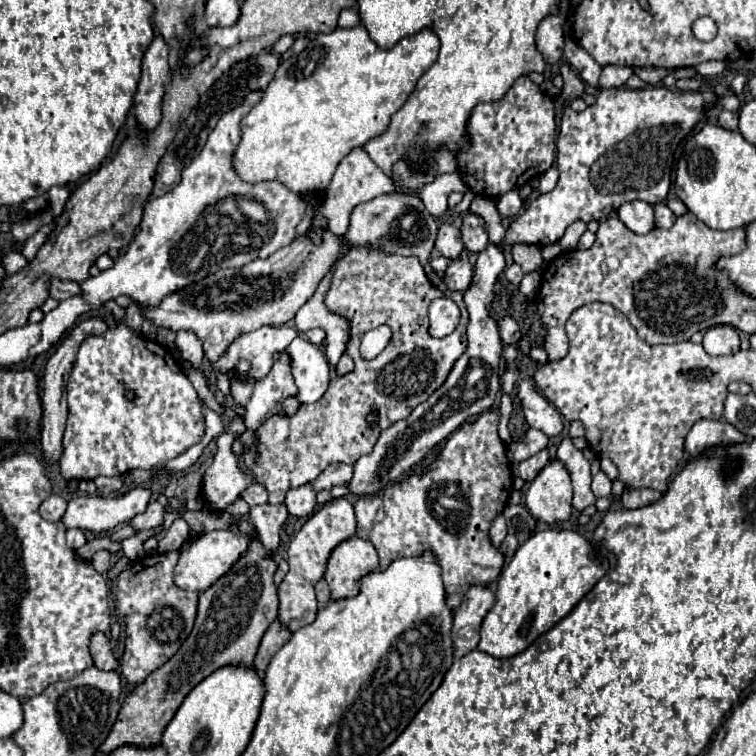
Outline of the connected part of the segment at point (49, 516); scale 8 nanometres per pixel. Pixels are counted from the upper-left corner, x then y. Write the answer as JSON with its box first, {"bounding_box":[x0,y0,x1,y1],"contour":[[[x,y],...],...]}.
{"bounding_box":[39,495,67,521],"contour":[[[51,495],[51,497],[47,497],[47,499],[41,503],[39,513],[41,513],[41,517],[47,519],[47,521],[59,521],[59,519],[63,517],[65,509],[67,509],[67,501],[65,501],[63,497],[59,497],[59,495]]]}

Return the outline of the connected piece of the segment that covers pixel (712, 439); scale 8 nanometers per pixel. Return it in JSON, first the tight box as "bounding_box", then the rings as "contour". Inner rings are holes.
{"bounding_box":[685,419,747,457],"contour":[[[699,419],[685,437],[685,451],[691,457],[697,457],[697,453],[701,453],[701,449],[707,449],[709,445],[729,445],[729,441],[745,439],[747,437],[743,433],[739,433],[731,423],[723,419]]]}

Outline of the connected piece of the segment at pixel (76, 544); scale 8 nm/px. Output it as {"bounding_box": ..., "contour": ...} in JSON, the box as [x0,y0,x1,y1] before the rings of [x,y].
{"bounding_box":[67,529,87,549],"contour":[[[69,529],[69,531],[67,531],[67,545],[69,545],[71,549],[79,549],[79,547],[83,547],[85,543],[87,543],[87,539],[85,539],[85,535],[83,535],[81,529]]]}

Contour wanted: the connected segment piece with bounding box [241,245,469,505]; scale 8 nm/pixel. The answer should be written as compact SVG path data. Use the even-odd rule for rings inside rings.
M371 245L351 247L337 265L325 305L351 323L351 339L345 353L353 357L355 369L347 375L333 377L325 395L315 403L301 405L295 415L269 417L269 421L257 429L257 451L241 455L243 465L255 475L257 483L267 487L269 503L273 505L283 503L289 489L311 483L331 463L353 465L361 455L371 453L381 431L407 419L421 401L441 387L453 363L467 349L465 329L469 313L463 303L463 293L443 293L435 289L417 257L391 255ZM437 297L447 297L461 309L457 329L443 339L433 339L427 333L427 307ZM379 325L389 325L393 337L381 355L365 361L359 355L361 337ZM373 411L379 417L375 425L367 419Z

